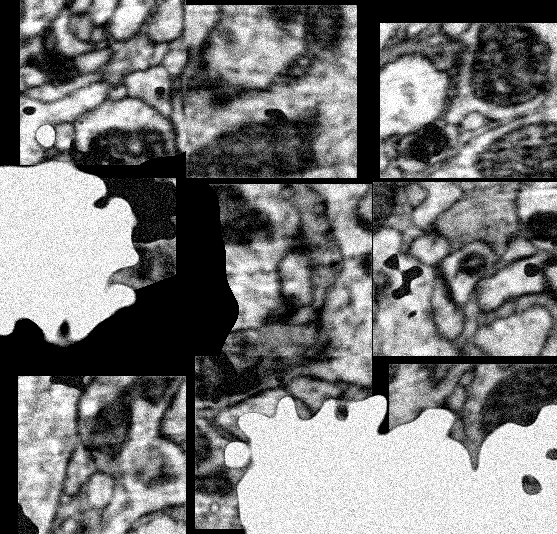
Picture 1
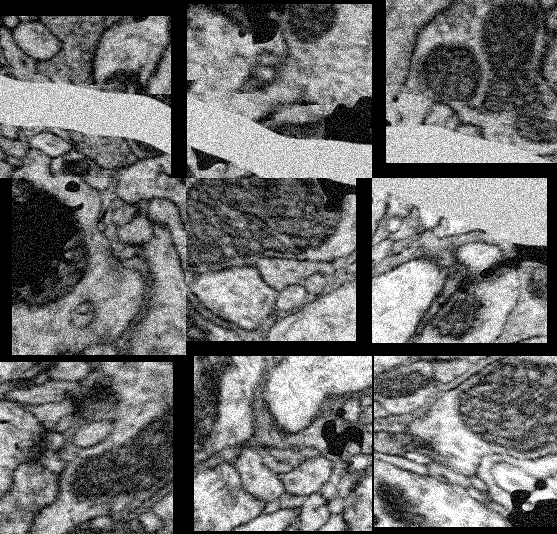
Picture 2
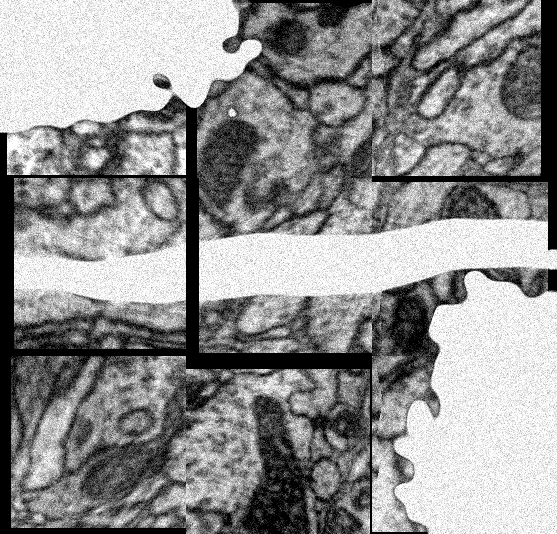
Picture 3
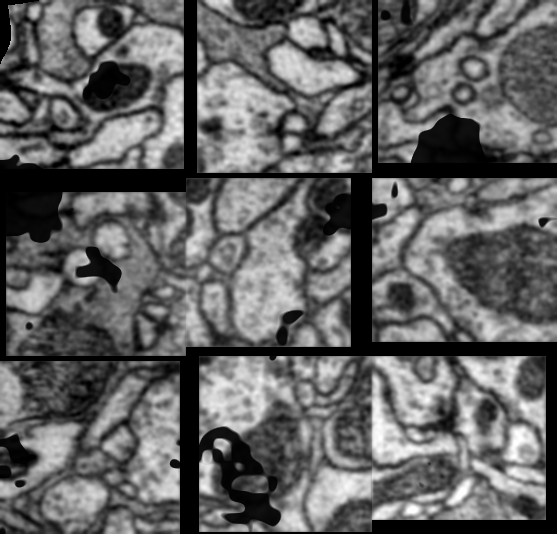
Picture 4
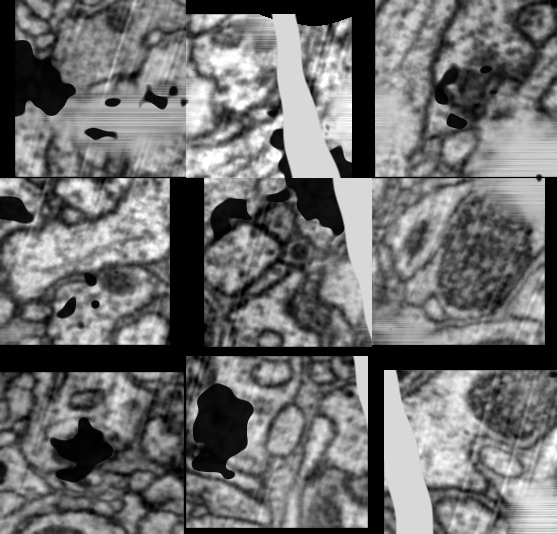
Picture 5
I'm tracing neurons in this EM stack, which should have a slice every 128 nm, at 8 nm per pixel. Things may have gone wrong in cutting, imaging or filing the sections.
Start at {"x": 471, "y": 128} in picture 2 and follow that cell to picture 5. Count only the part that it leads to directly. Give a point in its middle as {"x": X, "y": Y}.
{"x": 457, "y": 147}

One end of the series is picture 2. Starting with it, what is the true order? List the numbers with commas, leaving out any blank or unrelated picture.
2, 1, 5, 3, 4

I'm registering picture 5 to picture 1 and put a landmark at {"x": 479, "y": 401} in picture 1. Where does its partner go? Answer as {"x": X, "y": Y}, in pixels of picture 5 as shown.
{"x": 41, "y": 442}

